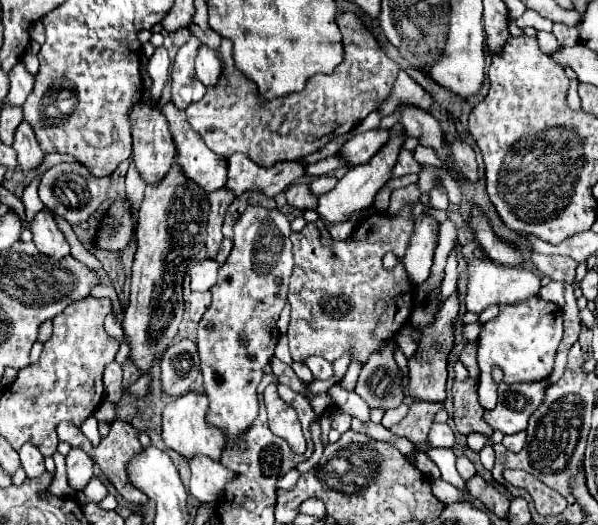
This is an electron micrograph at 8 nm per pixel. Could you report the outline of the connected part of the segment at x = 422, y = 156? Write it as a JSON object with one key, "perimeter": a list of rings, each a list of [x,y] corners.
{"perimeter":[[[418,145],[415,148],[415,159],[417,159],[419,163],[433,165],[433,167],[437,167],[437,169],[443,169],[443,161],[437,157],[435,149],[429,149],[429,147],[425,147],[425,145]]]}

